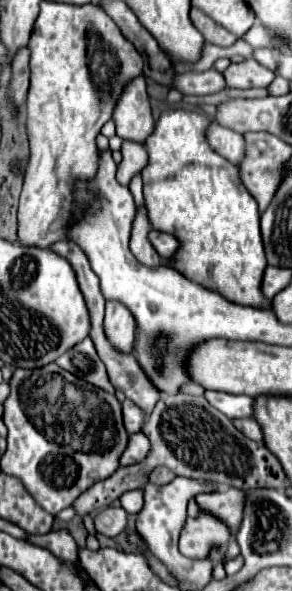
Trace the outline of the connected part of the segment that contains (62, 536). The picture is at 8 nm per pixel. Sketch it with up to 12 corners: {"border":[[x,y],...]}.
{"border":[[67,530],[31,536],[59,560],[79,564],[77,544]]}

